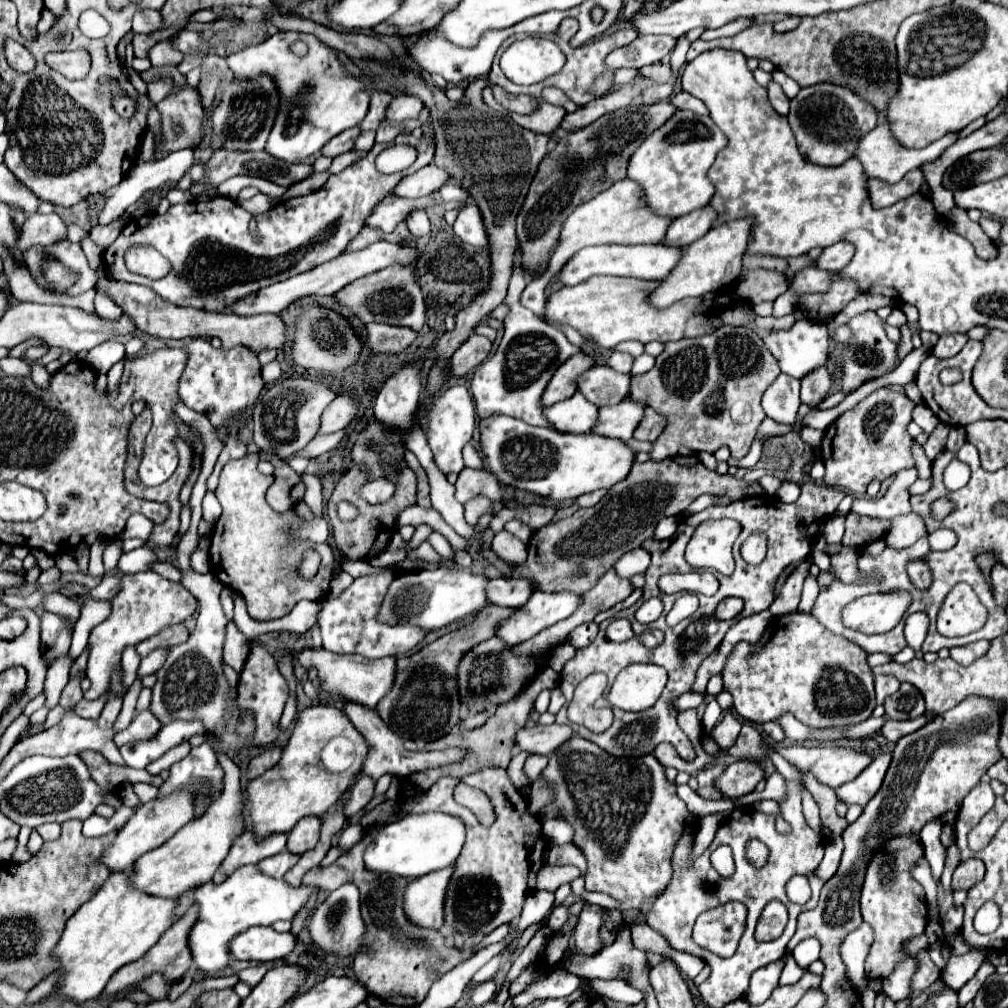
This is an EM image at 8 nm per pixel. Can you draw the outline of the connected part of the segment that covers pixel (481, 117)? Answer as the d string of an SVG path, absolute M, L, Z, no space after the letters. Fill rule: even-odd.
M407 68L401 70L401 76L397 78L395 86L389 88L389 94L395 94L401 86L405 86L403 94L417 96L429 108L433 132L435 132L435 146L437 146L435 164L447 170L451 180L457 180L469 192L473 202L479 206L483 214L483 224L487 224L487 240L489 240L489 256L491 256L489 284L485 286L485 290L479 290L473 302L455 316L457 320L455 330L445 332L435 344L437 364L429 374L429 384L427 384L427 396L429 396L443 386L443 366L449 362L453 352L463 344L463 340L469 338L473 328L503 302L507 294L509 278L513 274L513 256L519 244L515 238L515 218L523 206L523 200L537 172L537 166L547 154L549 136L525 130L519 124L515 124L511 118L501 116L495 110L489 110L489 106L481 98L479 80L471 82L465 96L457 102L451 102L443 94L443 90L439 90L429 80L419 78Z

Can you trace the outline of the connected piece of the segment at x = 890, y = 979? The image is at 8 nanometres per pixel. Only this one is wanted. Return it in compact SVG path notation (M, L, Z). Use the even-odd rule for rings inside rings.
M907 956L903 958L903 962L895 964L895 972L891 972L885 980L883 980L883 992L893 1000L893 1002L903 1002L903 1000L911 1000L913 998L913 976L917 970L917 960Z

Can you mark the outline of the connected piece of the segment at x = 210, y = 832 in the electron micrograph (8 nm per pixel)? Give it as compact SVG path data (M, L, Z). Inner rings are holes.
M215 746L219 762L225 770L225 788L223 794L211 804L211 808L207 810L207 814L203 818L197 818L193 822L189 822L187 826L183 826L181 830L177 830L167 842L163 842L159 848L143 854L135 864L133 870L129 874L129 882L149 894L149 896L161 896L161 898L177 898L179 894L207 882L213 878L215 870L219 868L219 864L225 860L225 856L229 854L231 848L231 836L239 836L243 832L243 796L239 790L239 776L241 770L239 766L227 756L221 754L219 748Z

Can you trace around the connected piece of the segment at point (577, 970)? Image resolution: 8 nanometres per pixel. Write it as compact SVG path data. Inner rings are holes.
M625 926L619 930L619 938L615 944L607 950L601 950L599 954L587 956L587 954L573 954L565 962L567 972L575 976L585 978L621 978L621 972L625 976L627 986L635 988L633 984L647 980L649 982L649 962L643 950L635 948L631 942L631 930Z

